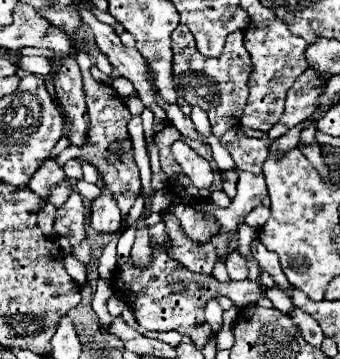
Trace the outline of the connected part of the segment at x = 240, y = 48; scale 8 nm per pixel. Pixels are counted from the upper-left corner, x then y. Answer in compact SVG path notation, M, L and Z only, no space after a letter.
M179 24L171 34L173 48L173 86L179 96L185 96L185 102L191 106L201 106L213 126L215 136L223 136L227 128L239 126L239 116L247 102L247 78L251 74L251 56L245 48L243 30L231 32L227 36L223 54L219 58L205 58L195 48L195 38L187 26Z

